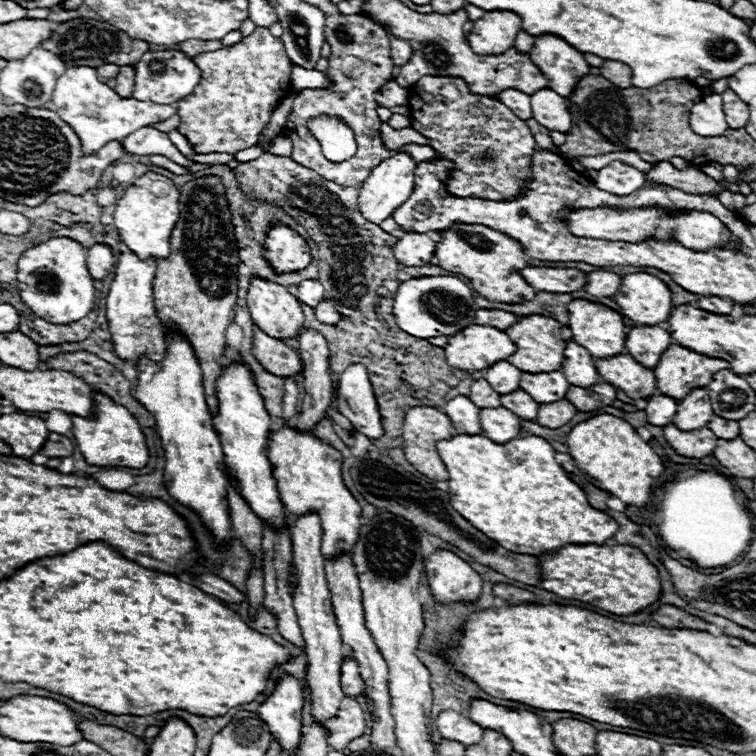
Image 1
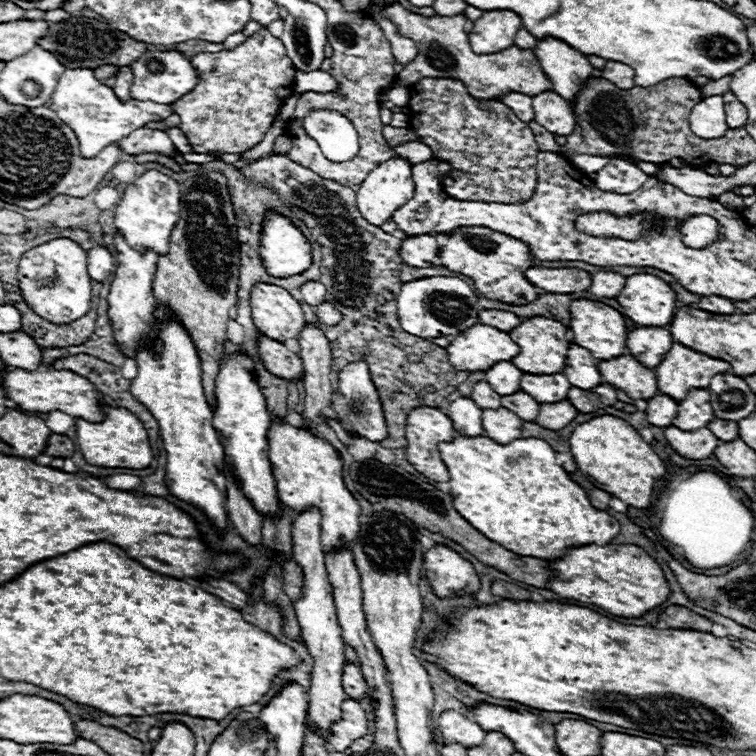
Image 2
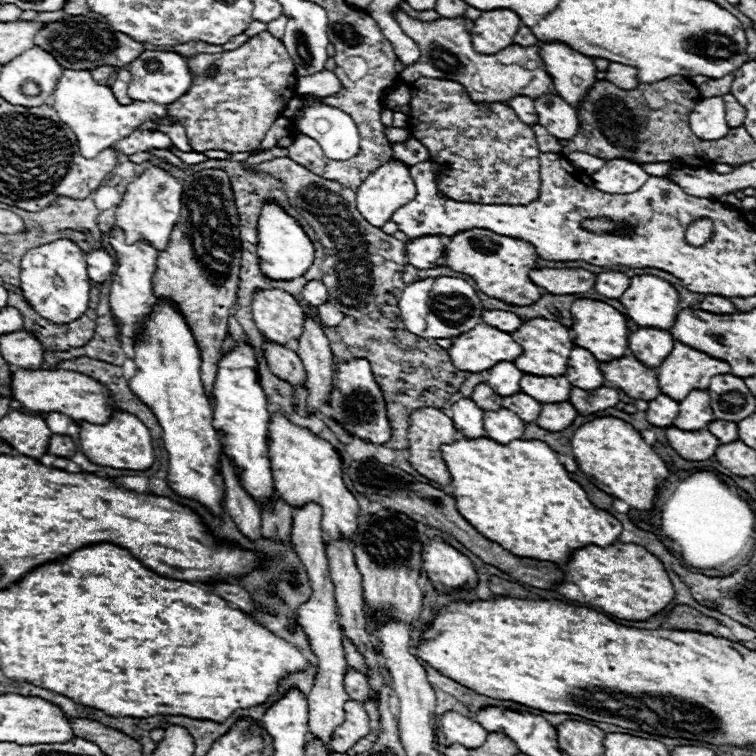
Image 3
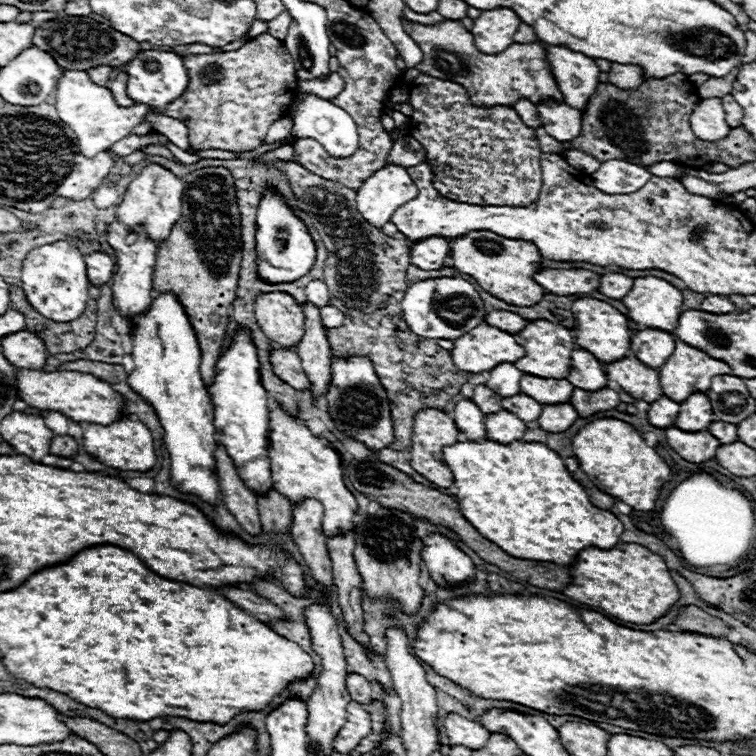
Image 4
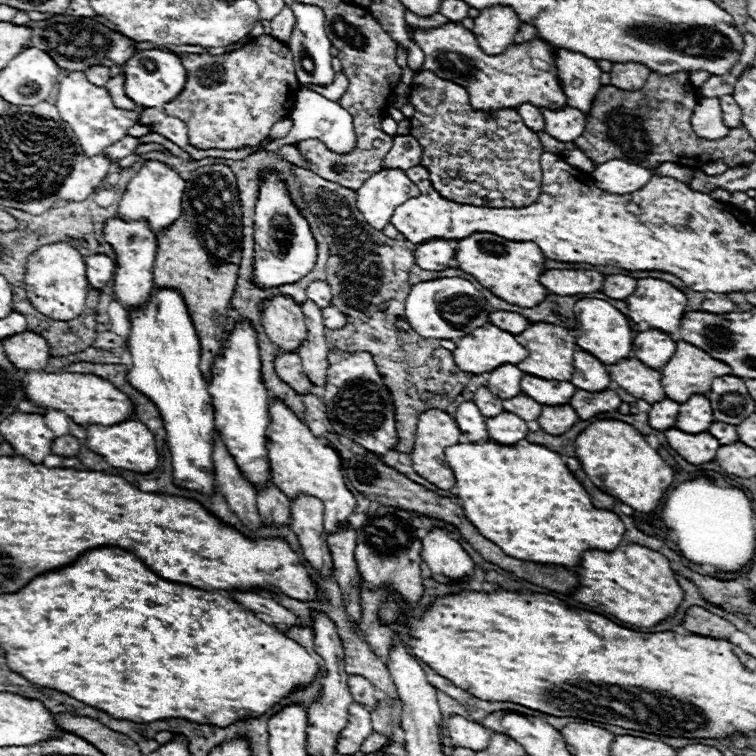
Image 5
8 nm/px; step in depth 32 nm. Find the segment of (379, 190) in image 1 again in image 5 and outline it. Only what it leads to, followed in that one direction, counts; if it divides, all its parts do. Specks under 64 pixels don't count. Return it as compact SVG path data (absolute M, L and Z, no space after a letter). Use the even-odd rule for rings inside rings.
M380 170L356 190L356 208L368 224L384 230L392 212L418 194L418 186L408 180L404 170Z

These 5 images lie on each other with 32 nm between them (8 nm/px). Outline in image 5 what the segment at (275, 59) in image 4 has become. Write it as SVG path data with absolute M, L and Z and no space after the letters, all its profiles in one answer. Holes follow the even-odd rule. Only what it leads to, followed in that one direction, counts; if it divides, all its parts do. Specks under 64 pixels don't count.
M262 34L254 38L250 44L242 46L240 50L226 52L222 56L180 54L180 60L182 60L182 66L186 66L186 86L172 102L164 106L164 112L180 118L186 124L190 144L196 148L232 150L242 146L254 146L270 134L270 128L278 120L288 118L294 108L300 82L294 74L294 64L292 64L288 46L272 36Z

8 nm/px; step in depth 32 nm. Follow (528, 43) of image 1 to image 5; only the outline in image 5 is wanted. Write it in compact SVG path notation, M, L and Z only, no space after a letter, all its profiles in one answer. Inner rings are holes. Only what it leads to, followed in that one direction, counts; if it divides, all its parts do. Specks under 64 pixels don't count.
M520 24L520 28L518 28L518 32L516 32L516 36L514 36L514 44L524 44L524 42L528 42L528 40L532 40L532 38L536 38L538 34L536 34L536 28L532 26L532 24Z

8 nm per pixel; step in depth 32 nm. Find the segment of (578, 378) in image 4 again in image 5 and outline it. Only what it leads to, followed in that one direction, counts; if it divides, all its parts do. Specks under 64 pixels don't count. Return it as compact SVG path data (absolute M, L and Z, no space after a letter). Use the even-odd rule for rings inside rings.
M578 350L574 354L574 376L570 380L576 388L586 388L588 392L602 392L610 386L610 374L606 366L592 354Z

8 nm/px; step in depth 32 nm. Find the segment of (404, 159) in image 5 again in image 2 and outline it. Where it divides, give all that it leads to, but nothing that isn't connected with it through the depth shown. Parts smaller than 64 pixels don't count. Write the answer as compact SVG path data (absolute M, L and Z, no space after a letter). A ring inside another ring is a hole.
M416 140L396 146L396 148L394 148L394 152L396 152L396 156L406 156L406 160L410 160L412 164L426 162L426 160L430 160L430 158L432 158L430 148L428 148L426 144L422 144L422 142L416 142Z

